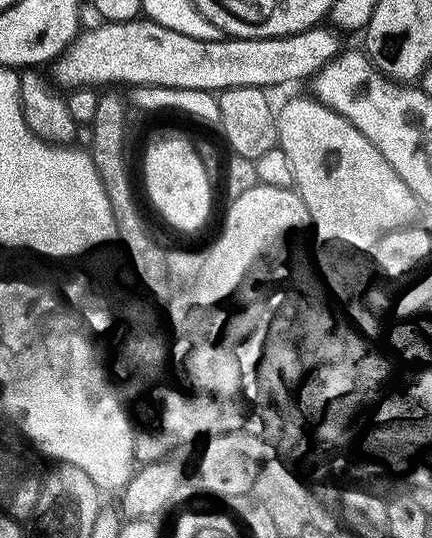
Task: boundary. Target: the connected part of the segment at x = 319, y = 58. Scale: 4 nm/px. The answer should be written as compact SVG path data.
M147 17L121 23L99 24L81 30L73 43L52 60L51 82L60 89L104 85L139 85L141 87L177 87L219 93L228 87L263 87L273 89L283 83L311 80L321 68L340 54L341 36L331 26L317 25L293 35L265 39L198 40L197 37L163 28Z

